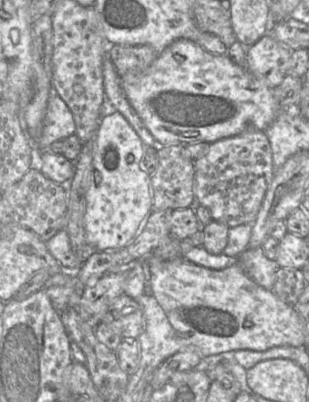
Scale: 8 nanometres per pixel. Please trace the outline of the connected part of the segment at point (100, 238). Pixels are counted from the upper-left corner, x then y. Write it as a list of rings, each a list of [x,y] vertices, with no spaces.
[[[121,113],[100,119],[95,135],[84,226],[88,244],[103,252],[125,247],[153,211],[151,176],[142,168],[145,145]]]

